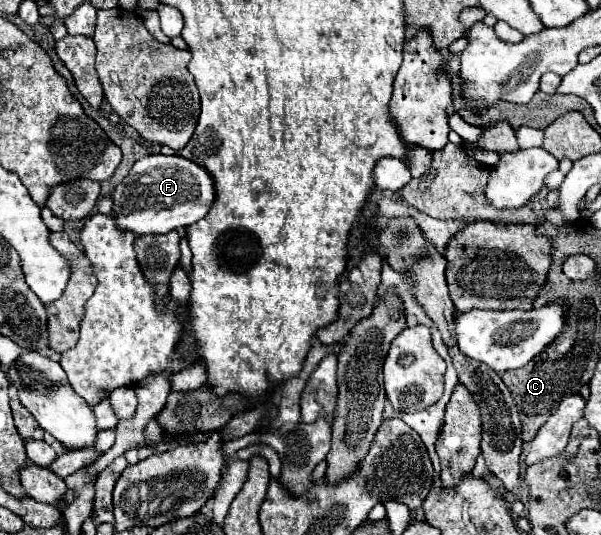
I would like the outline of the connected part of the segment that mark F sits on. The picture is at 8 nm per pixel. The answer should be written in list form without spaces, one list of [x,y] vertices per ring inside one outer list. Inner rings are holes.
[[[147,155],[131,167],[111,197],[111,213],[119,231],[131,231],[135,235],[161,235],[203,219],[215,201],[215,189],[211,175],[207,175],[203,167],[197,167],[179,155]]]

